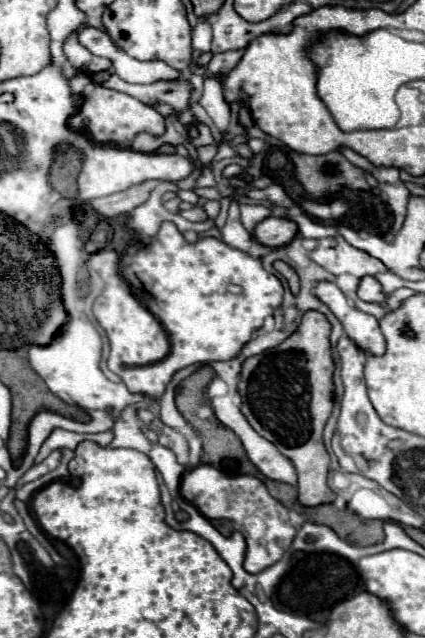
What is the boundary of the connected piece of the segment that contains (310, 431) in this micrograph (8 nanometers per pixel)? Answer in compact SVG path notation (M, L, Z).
M309 310L303 314L303 320L299 328L283 340L277 348L271 348L267 352L261 352L253 358L247 358L243 362L241 380L239 380L239 394L243 398L241 412L249 420L249 424L269 442L273 442L281 454L285 454L297 474L299 474L299 502L303 506L319 506L335 500L335 492L327 486L327 472L329 472L329 452L323 444L323 428L331 416L333 410L333 396L335 396L335 384L333 384L333 358L331 358L331 324L325 318L325 314L317 310Z

